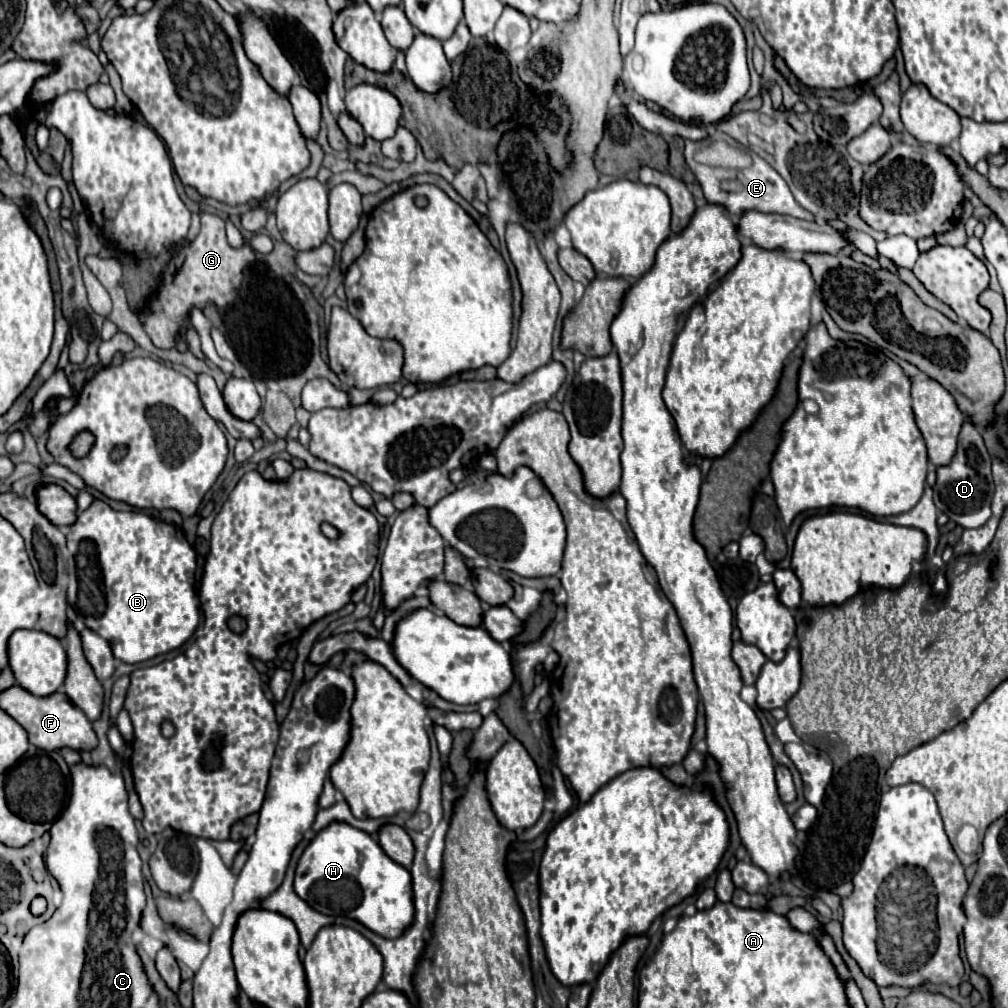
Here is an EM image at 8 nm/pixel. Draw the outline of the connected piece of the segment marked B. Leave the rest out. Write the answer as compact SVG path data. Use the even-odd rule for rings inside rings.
M93 500L93 504L85 510L77 514L77 522L73 526L69 526L67 532L67 548L69 548L69 590L67 590L67 598L71 608L75 610L77 618L91 630L95 630L99 636L103 636L105 640L109 640L115 658L127 662L127 664L139 664L145 662L149 658L155 658L159 654L165 654L169 650L179 648L181 644L185 644L191 634L195 632L197 624L199 624L199 600L197 600L197 592L195 592L195 550L191 548L191 544L181 536L177 536L179 528L173 524L167 524L163 520L153 520L141 512L121 512L121 510L113 510L107 502L103 500Z

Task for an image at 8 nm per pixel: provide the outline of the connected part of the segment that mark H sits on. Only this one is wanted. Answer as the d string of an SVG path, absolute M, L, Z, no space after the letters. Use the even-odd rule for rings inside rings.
M343 822L323 828L305 848L297 872L295 892L317 912L353 918L385 938L397 938L413 922L411 872L393 862L371 834Z

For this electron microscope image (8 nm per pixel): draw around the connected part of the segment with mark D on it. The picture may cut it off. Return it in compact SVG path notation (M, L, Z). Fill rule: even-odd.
M965 418L953 460L947 466L937 466L933 502L937 510L947 514L955 524L961 524L963 528L979 528L991 516L991 498L993 498L991 458L977 426L969 418Z

